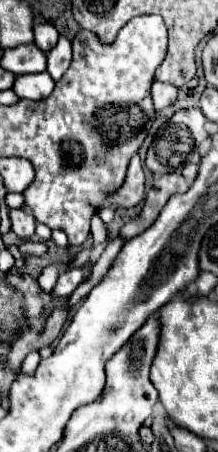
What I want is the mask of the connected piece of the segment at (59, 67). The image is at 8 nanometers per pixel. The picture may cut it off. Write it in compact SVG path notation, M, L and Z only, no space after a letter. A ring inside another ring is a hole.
M60 37L58 45L52 51L48 51L48 73L52 75L54 81L58 81L66 73L66 69L70 67L70 61L72 61L70 41L66 37Z

